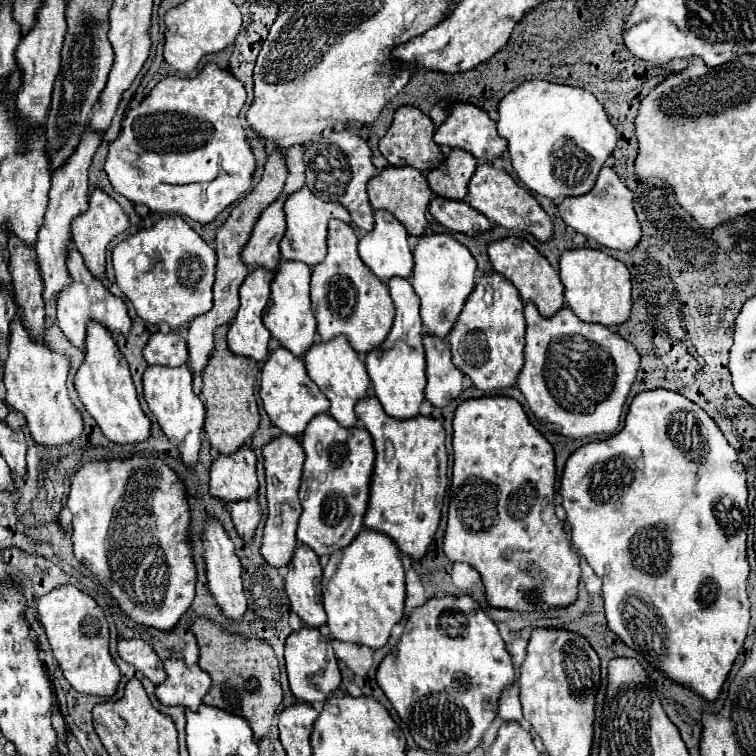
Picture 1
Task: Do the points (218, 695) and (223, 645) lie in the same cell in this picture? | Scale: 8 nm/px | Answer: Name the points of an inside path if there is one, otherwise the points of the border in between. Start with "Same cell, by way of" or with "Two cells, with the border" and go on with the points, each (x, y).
Same cell, by way of (215, 669)

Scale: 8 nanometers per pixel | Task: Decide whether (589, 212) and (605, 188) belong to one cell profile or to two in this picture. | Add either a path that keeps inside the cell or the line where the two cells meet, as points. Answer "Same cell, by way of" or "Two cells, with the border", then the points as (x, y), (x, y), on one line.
Same cell, by way of (595, 217)

